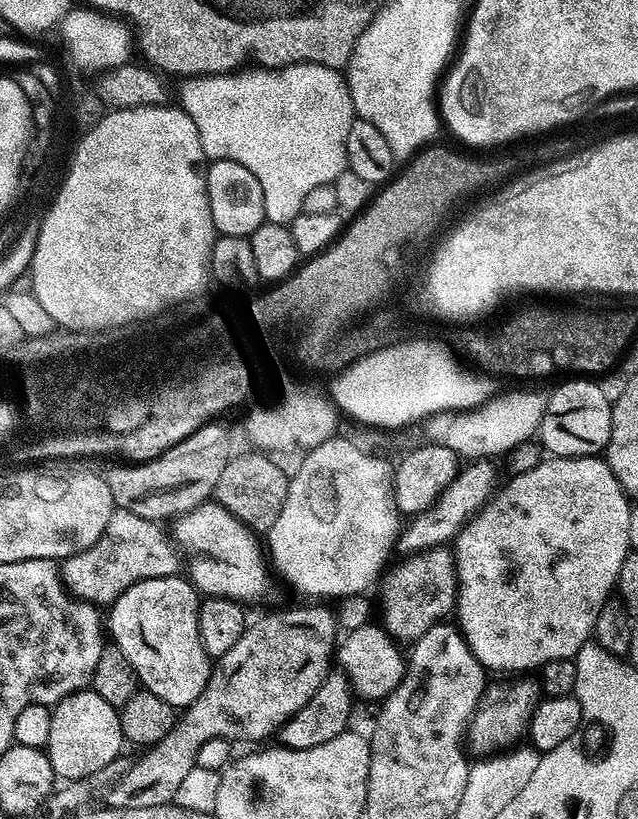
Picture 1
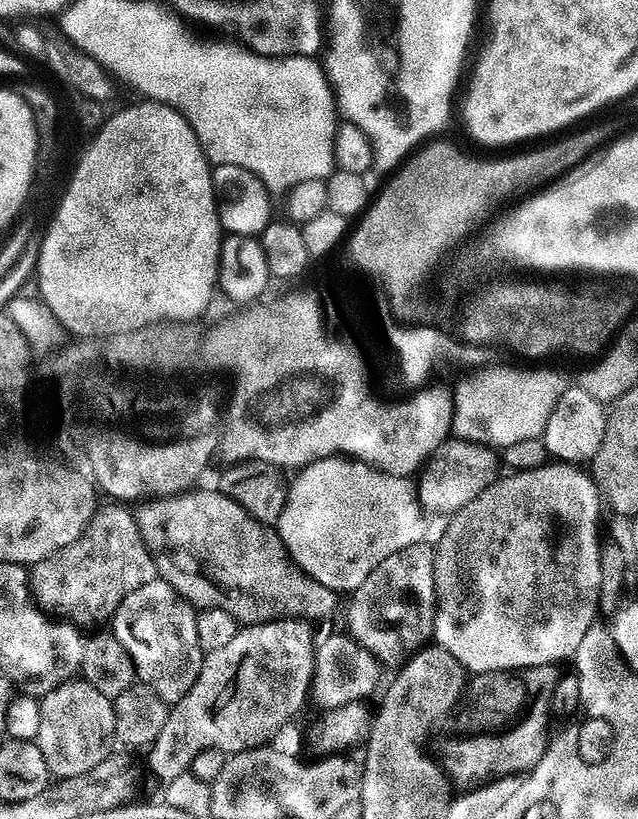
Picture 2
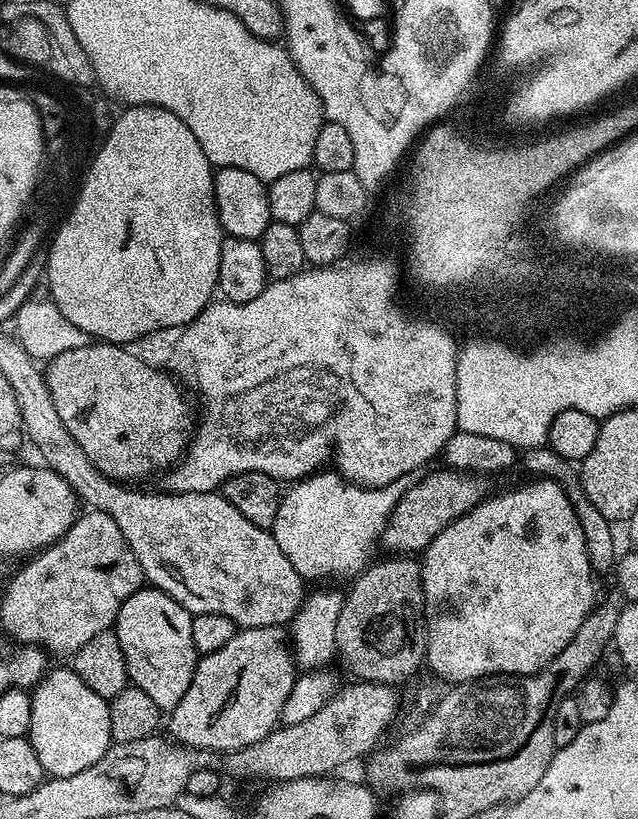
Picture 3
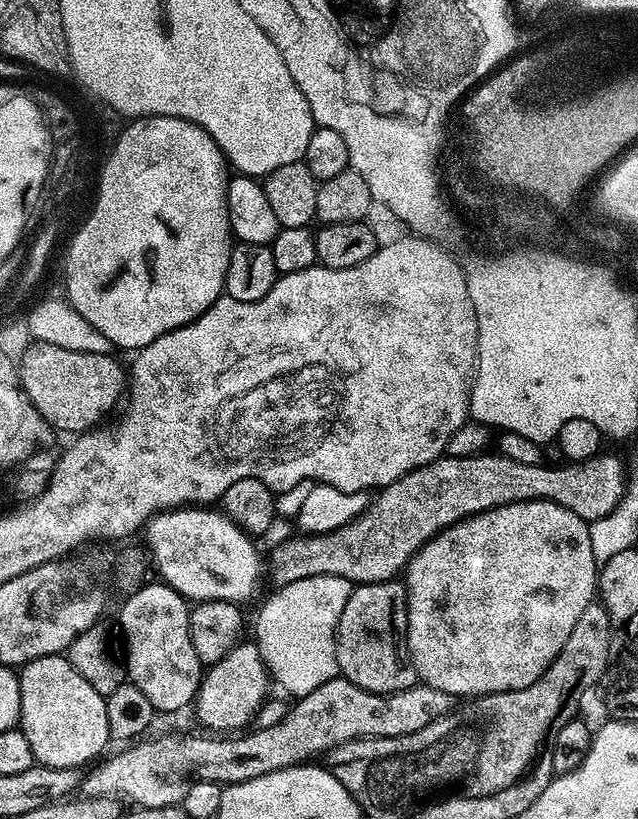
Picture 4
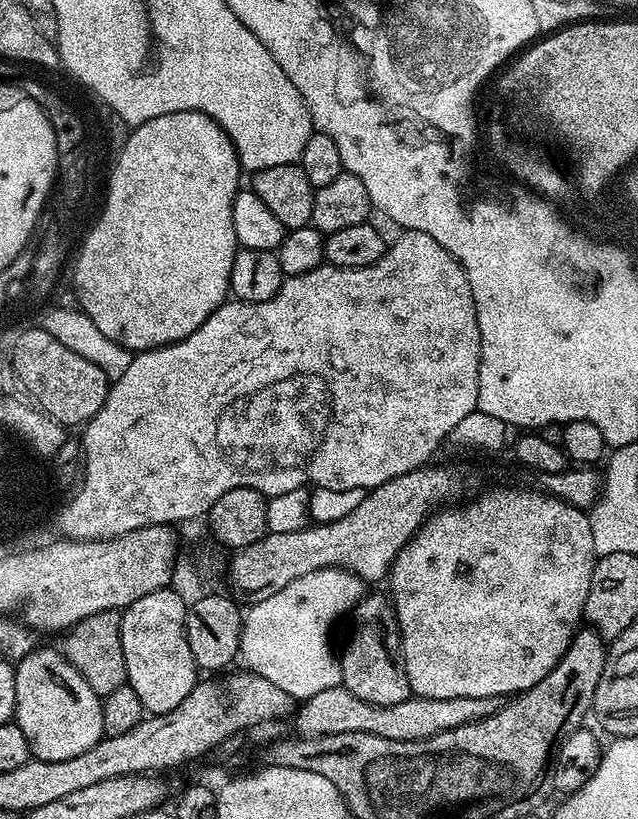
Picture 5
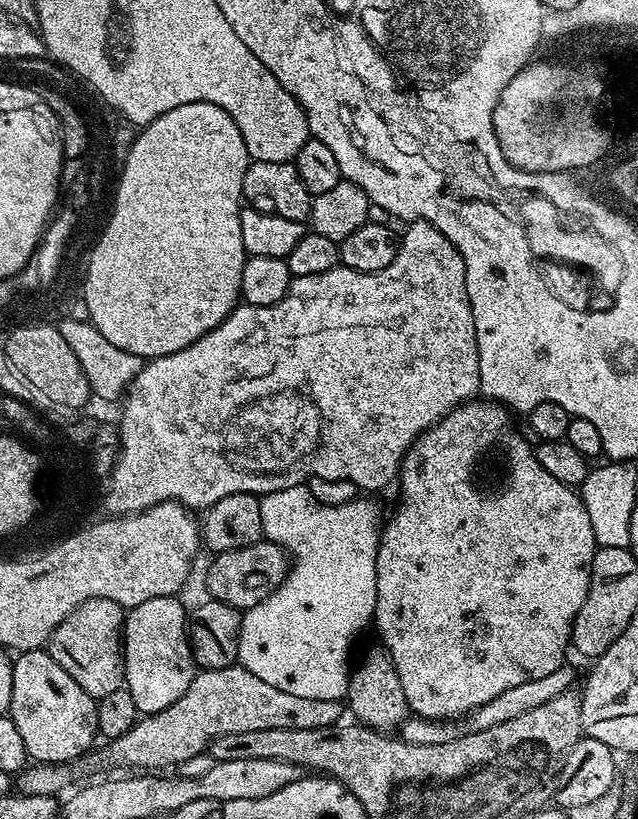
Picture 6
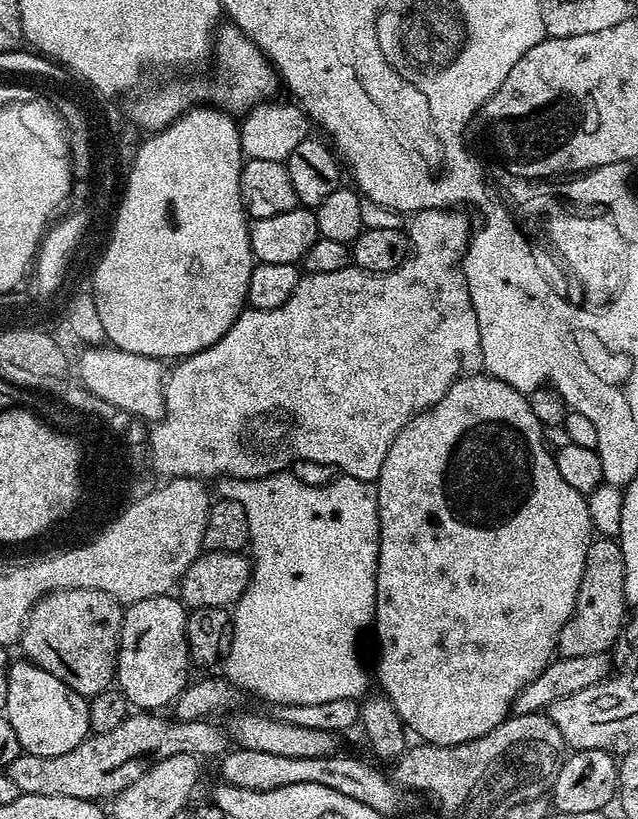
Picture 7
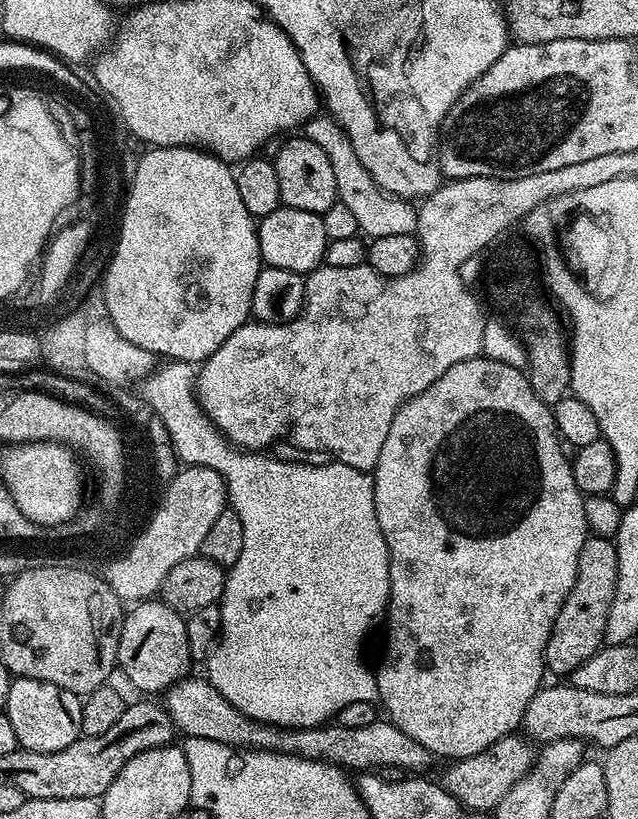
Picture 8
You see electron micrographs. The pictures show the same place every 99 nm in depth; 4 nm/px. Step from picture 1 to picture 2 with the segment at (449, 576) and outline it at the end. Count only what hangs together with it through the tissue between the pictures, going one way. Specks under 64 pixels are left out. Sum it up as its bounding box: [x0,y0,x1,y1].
[347,540,436,665]

